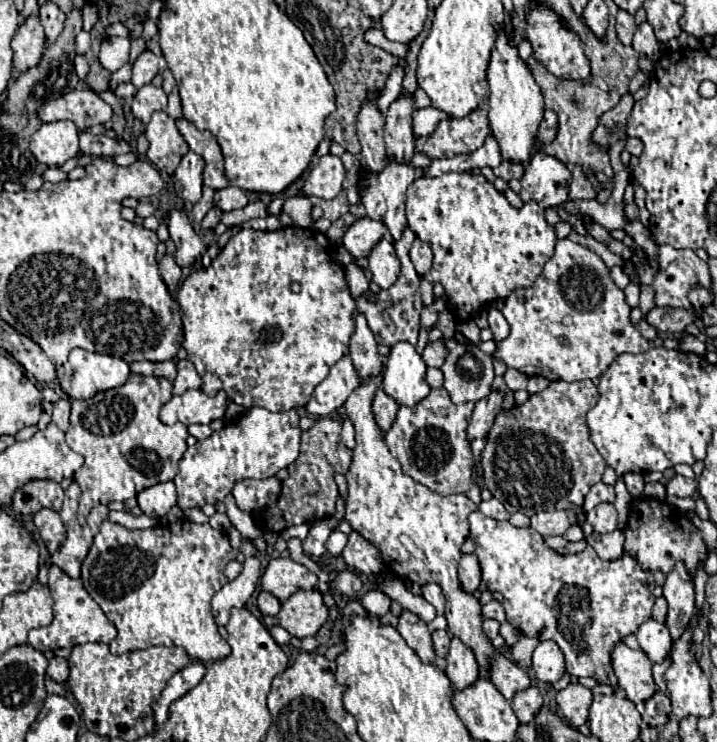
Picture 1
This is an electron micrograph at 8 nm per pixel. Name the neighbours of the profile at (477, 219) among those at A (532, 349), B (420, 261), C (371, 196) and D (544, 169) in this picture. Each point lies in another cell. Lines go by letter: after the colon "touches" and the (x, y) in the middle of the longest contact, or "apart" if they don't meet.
A: touches (537, 276)
B: touches (432, 253)
C: touches (405, 201)
D: touches (536, 204)

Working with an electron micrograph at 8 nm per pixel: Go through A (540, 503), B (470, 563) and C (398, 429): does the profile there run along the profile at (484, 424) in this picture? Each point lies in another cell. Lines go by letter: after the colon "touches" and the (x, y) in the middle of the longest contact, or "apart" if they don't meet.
A: touches (493, 422)
B: apart
C: touches (469, 422)

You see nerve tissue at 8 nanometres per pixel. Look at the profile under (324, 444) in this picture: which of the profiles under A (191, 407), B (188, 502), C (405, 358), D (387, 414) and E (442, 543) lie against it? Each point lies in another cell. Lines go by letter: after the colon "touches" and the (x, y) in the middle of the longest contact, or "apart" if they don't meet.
A: apart
B: touches (299, 451)
C: apart
D: apart
E: touches (350, 462)

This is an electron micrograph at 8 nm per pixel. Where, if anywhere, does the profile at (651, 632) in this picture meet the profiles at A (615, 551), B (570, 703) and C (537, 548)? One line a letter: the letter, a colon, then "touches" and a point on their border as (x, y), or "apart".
A: apart
B: apart
C: touches (640, 624)

